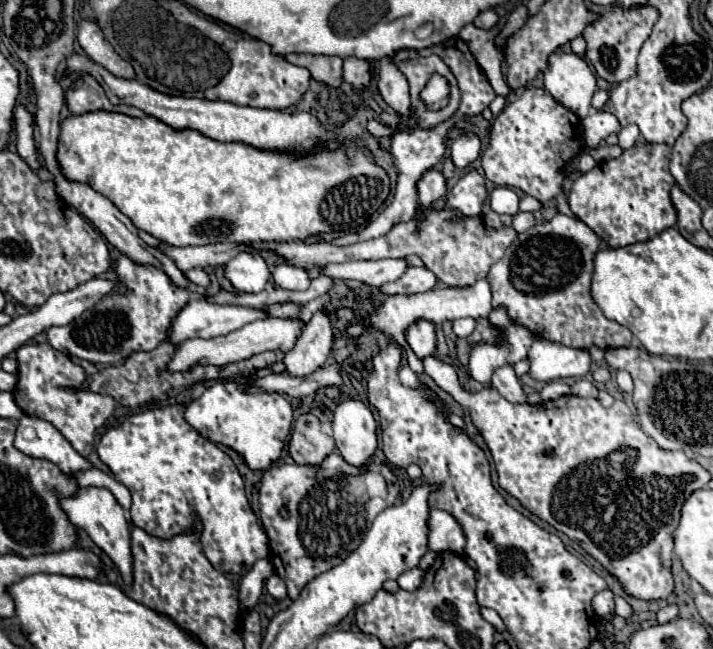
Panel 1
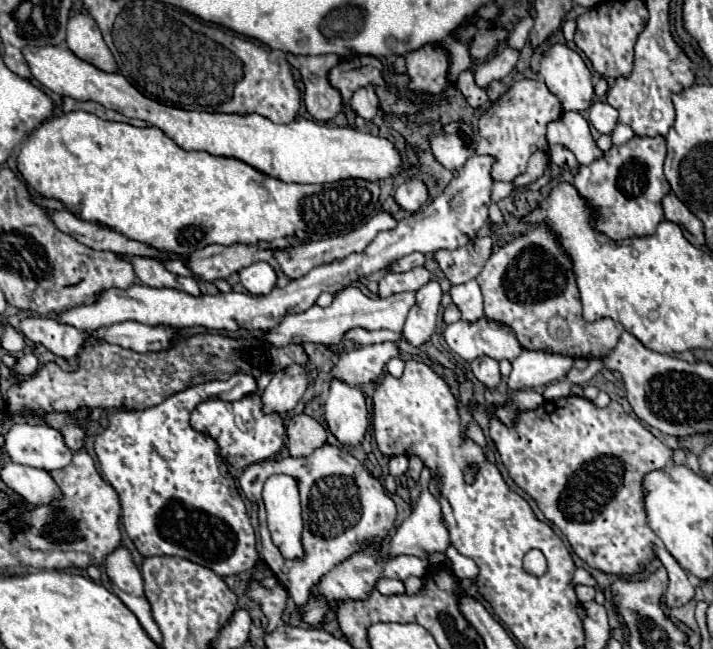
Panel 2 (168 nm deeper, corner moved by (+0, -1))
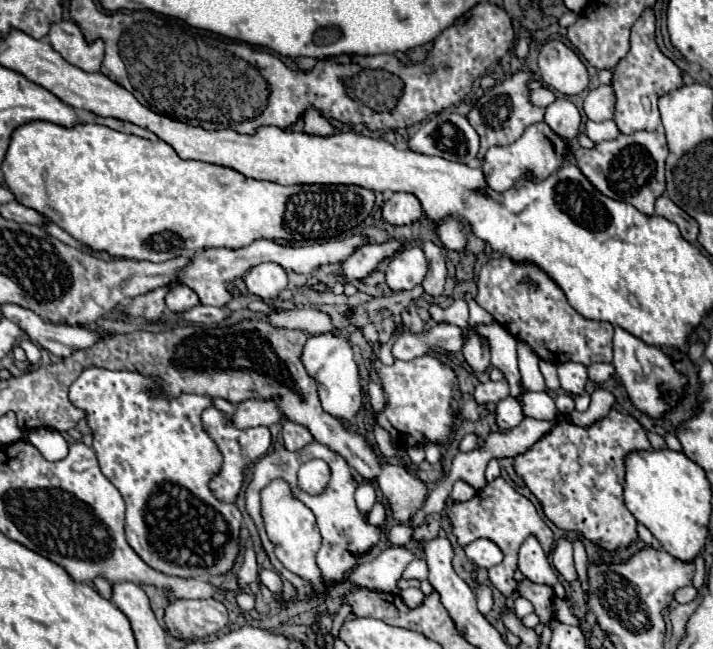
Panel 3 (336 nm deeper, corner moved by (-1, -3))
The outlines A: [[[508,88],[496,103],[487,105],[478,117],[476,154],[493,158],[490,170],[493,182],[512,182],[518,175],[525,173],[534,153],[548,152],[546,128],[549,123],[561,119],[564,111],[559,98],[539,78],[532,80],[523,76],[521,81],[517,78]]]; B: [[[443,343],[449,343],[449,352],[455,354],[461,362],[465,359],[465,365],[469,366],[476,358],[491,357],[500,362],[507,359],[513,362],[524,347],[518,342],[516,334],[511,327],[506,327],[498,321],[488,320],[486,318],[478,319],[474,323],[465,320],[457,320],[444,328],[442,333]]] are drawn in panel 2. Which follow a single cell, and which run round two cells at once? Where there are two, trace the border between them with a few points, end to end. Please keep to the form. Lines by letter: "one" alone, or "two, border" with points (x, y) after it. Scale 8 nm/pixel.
A: one
B: one

